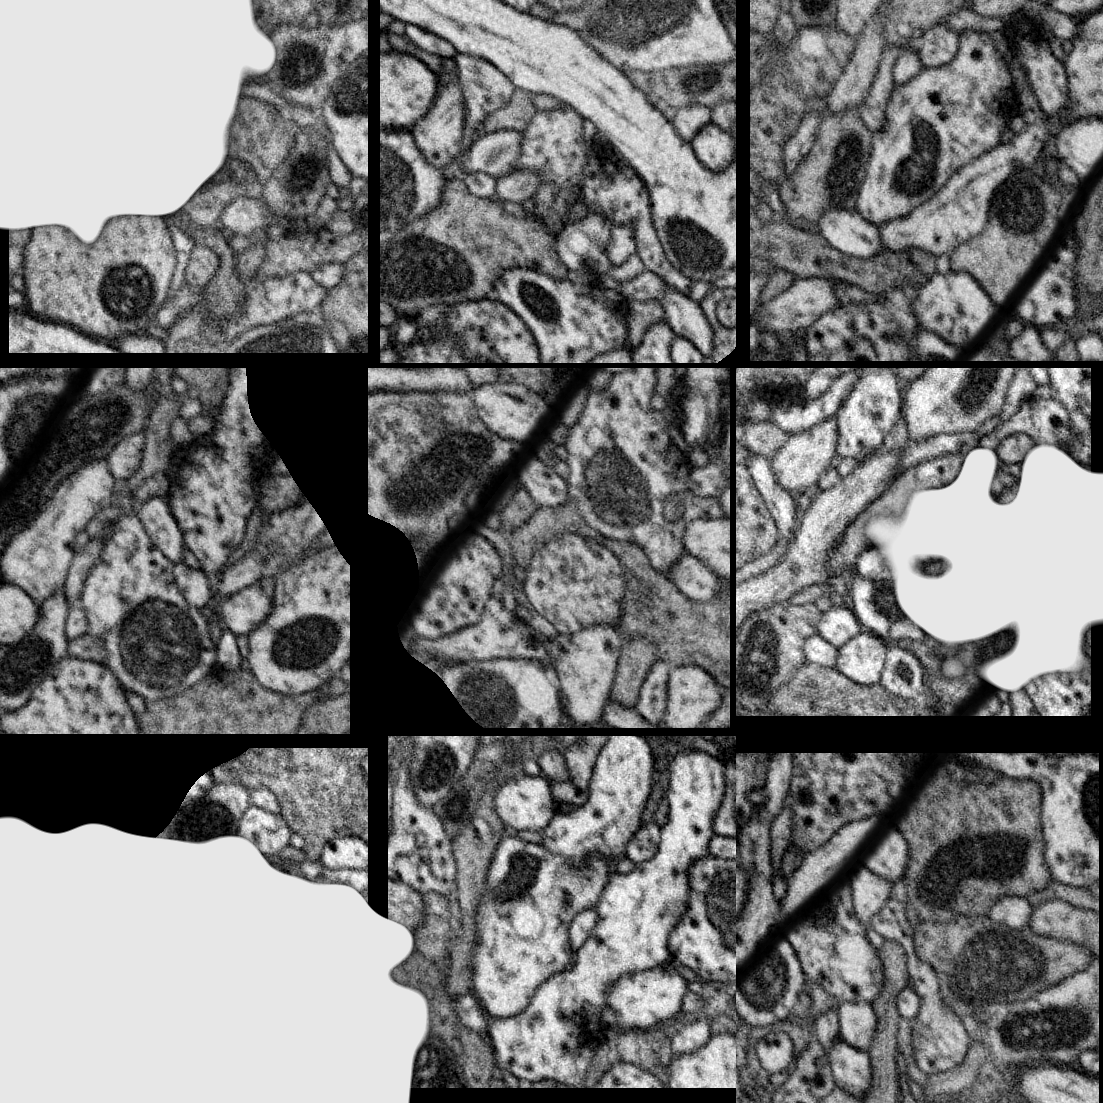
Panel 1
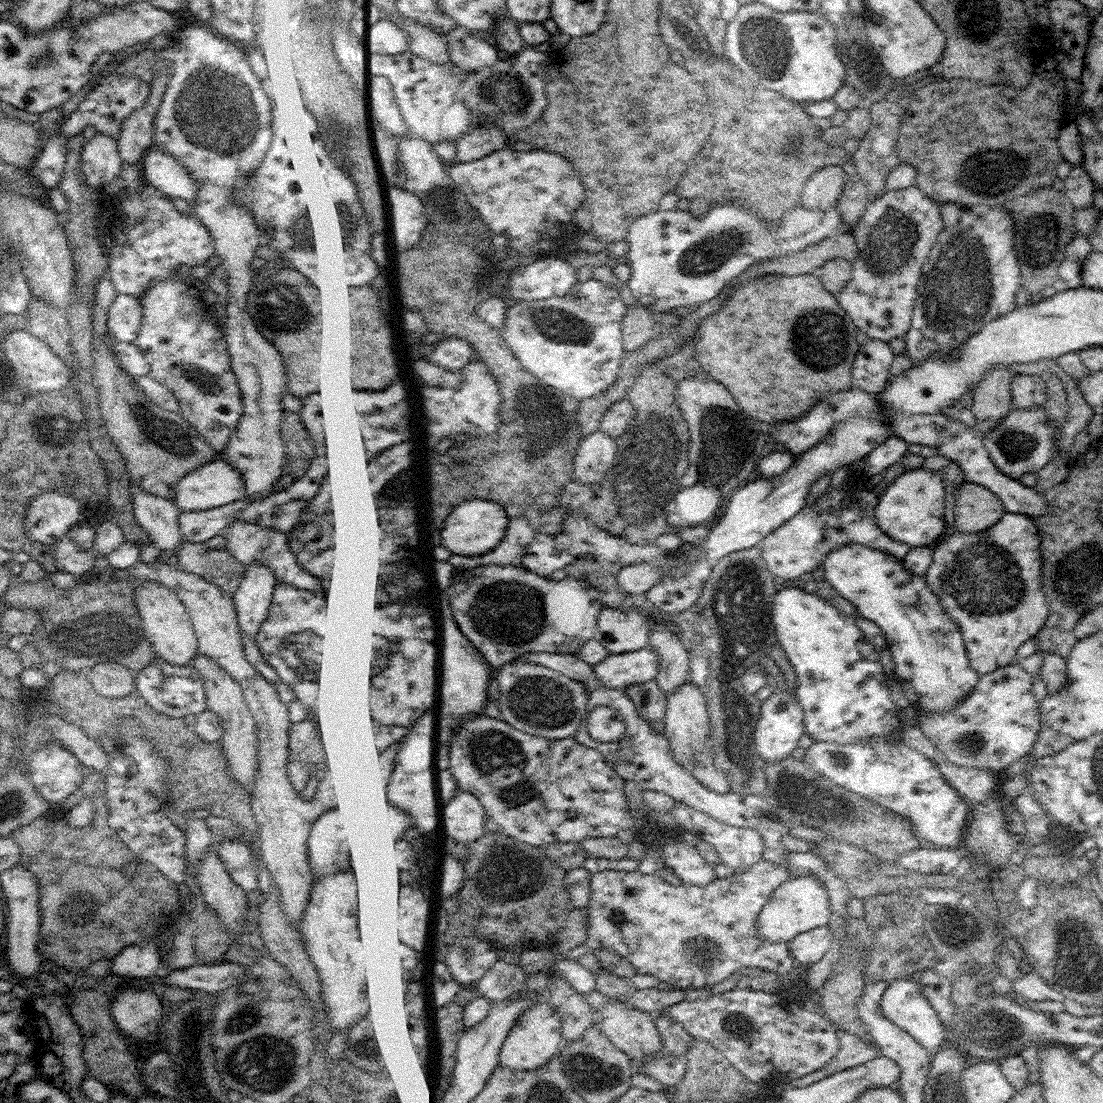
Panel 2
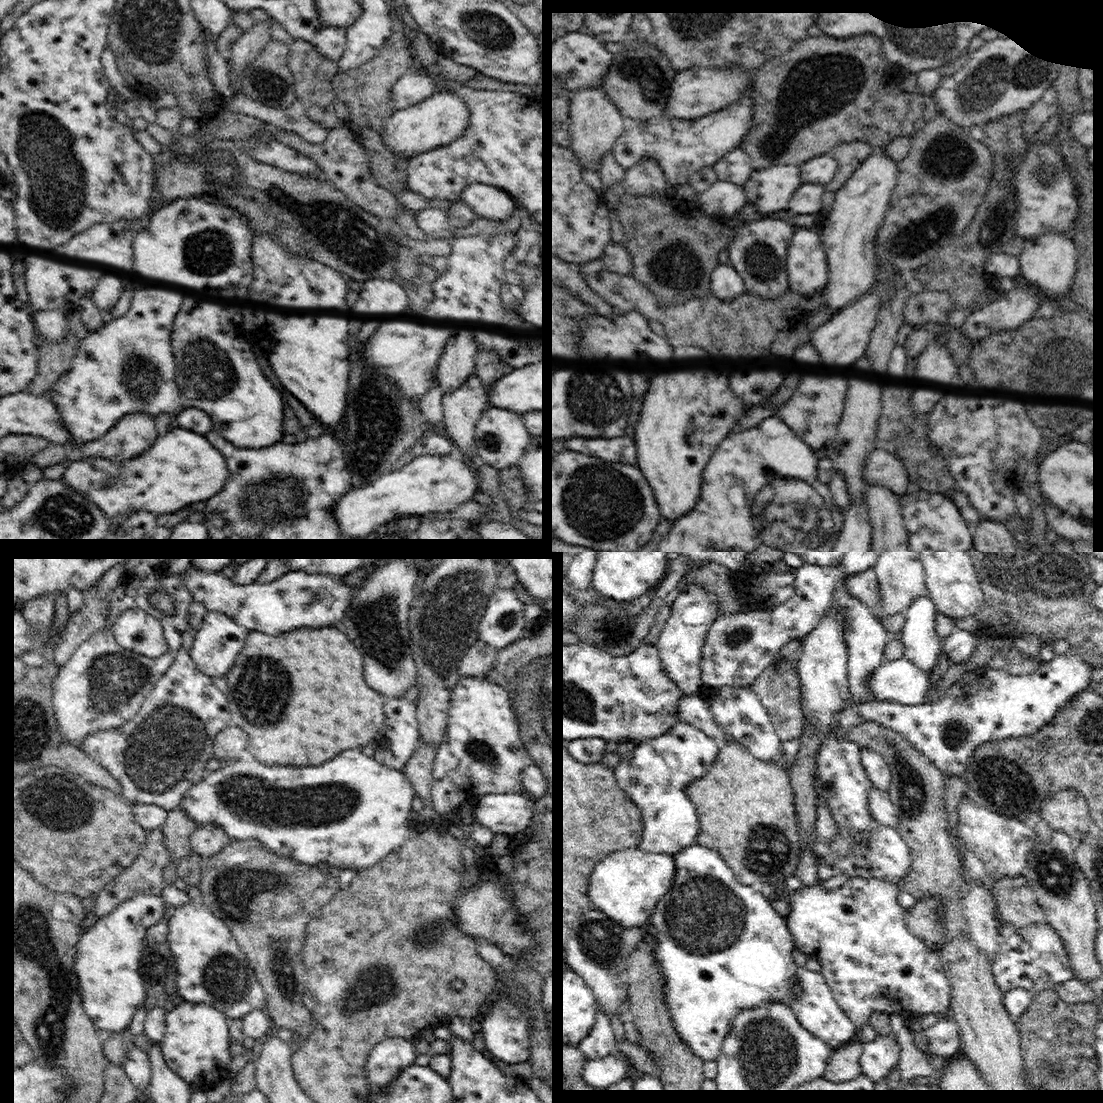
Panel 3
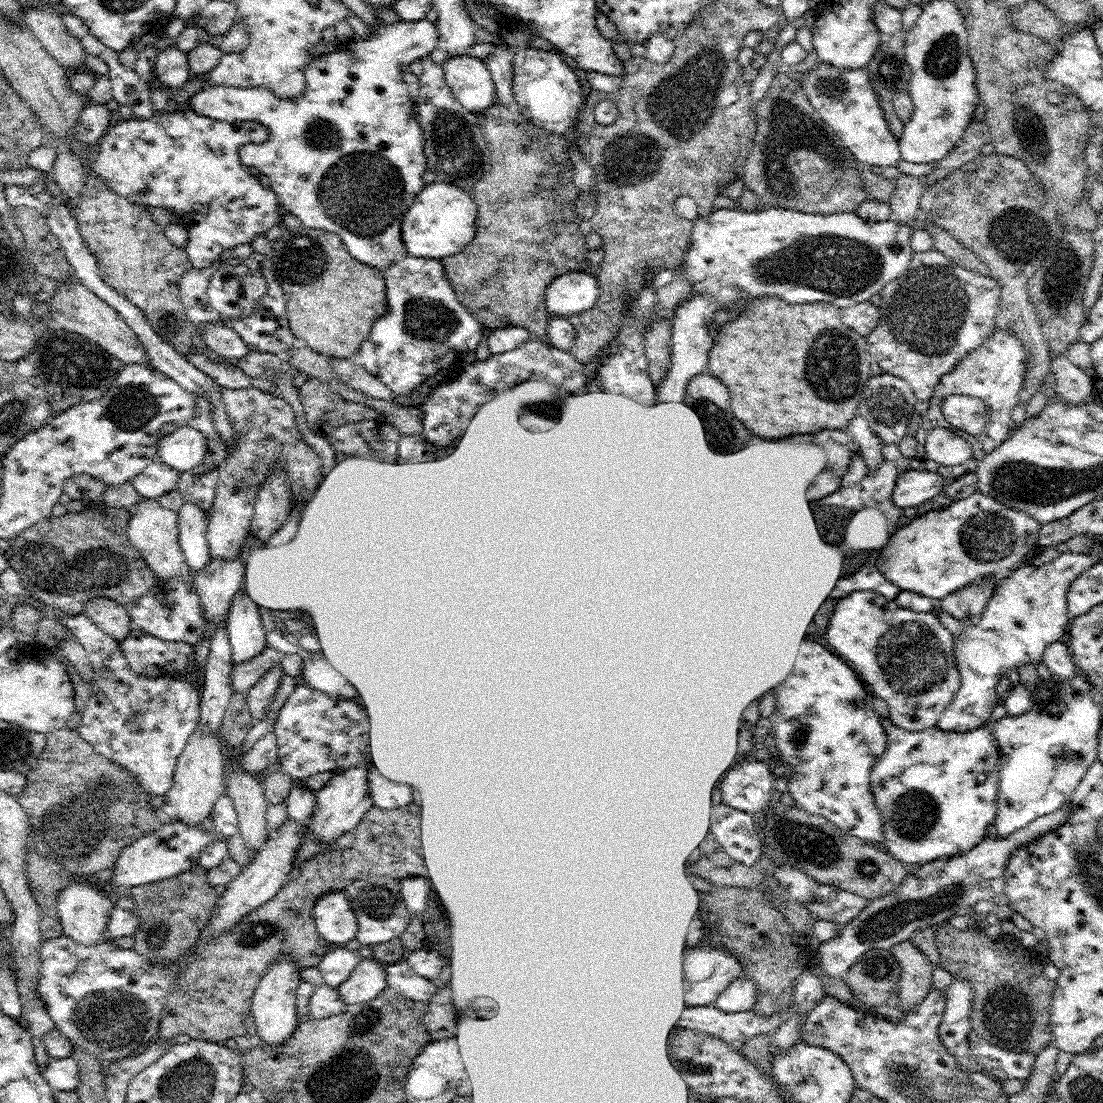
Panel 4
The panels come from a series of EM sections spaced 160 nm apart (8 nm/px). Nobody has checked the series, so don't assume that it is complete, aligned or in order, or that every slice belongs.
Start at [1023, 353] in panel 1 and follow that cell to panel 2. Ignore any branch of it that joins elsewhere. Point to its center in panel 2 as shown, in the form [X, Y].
[452, 354]

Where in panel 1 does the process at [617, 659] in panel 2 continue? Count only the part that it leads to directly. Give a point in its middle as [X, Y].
[851, 1070]

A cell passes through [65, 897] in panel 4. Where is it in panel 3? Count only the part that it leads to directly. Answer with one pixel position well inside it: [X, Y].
[1049, 261]

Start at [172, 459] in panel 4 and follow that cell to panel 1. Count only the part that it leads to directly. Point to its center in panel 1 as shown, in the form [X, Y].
[848, 232]

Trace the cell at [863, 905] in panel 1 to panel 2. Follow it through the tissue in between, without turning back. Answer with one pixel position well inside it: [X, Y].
[515, 546]

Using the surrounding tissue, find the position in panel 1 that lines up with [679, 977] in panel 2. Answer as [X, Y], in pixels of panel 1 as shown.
[584, 478]

